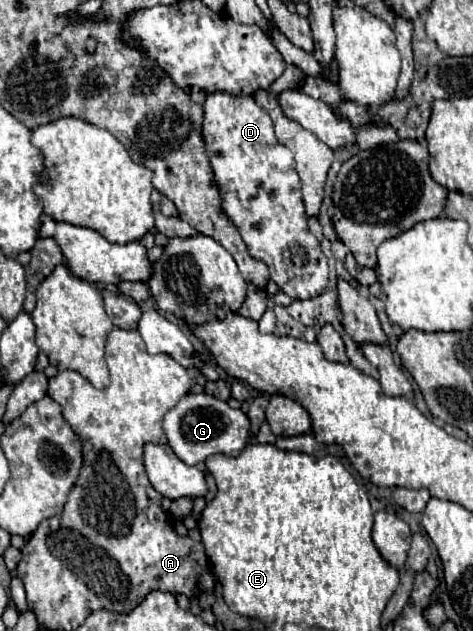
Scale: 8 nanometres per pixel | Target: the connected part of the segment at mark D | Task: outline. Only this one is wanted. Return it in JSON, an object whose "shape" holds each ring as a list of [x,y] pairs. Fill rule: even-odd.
{"shape":[[[216,92],[204,102],[202,138],[212,164],[212,184],[220,190],[222,212],[238,228],[248,254],[268,266],[270,278],[284,294],[298,300],[322,294],[328,286],[328,258],[308,230],[294,158],[276,140],[270,116],[252,96]]]}

